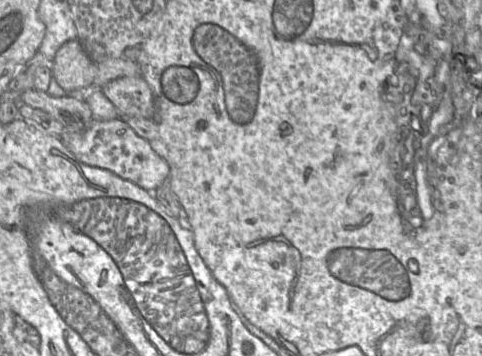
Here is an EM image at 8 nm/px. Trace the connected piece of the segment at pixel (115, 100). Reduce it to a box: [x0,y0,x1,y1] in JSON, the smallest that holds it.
[102,76,154,119]

